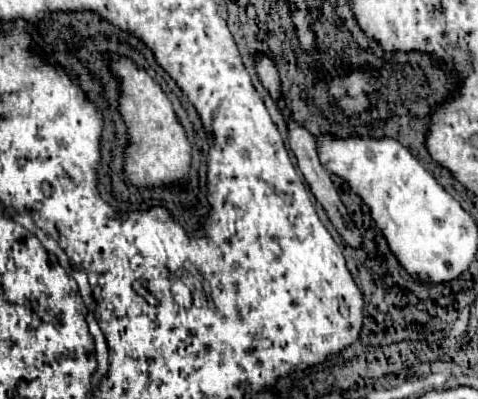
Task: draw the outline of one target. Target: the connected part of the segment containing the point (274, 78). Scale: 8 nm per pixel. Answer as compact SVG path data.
M257 55L257 57L255 57L255 67L257 67L257 75L259 75L263 87L265 87L273 97L279 97L279 93L281 93L281 83L279 83L279 73L277 73L275 63L271 61L271 57L267 57L267 55Z

